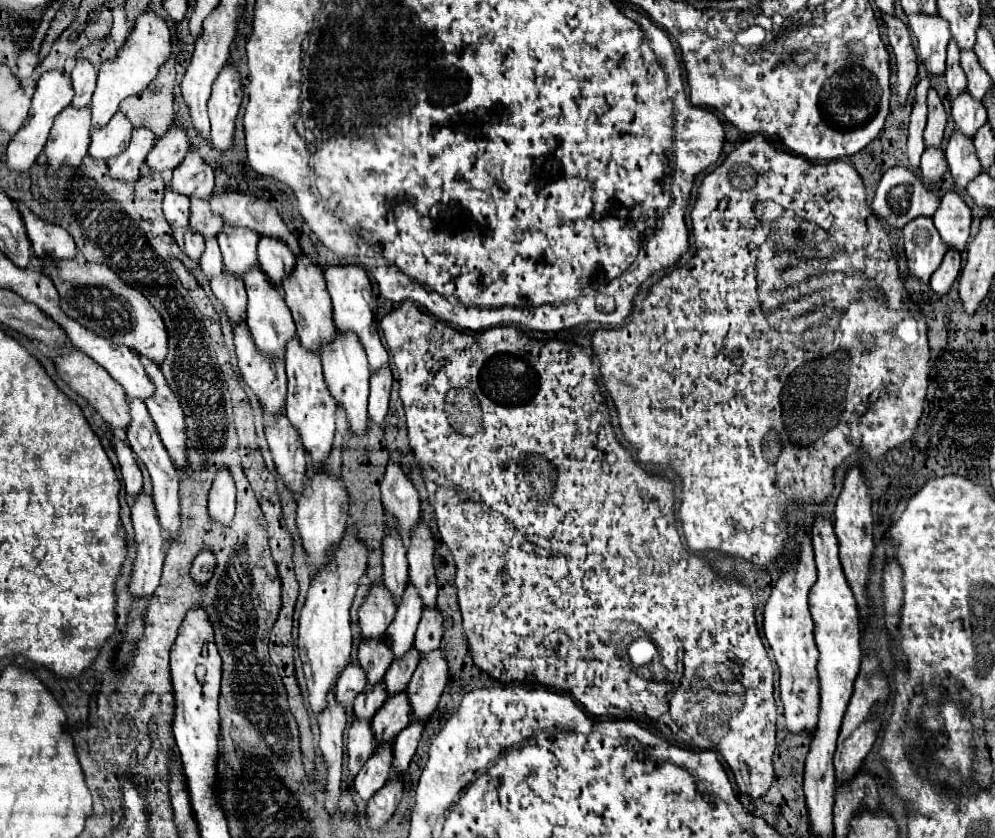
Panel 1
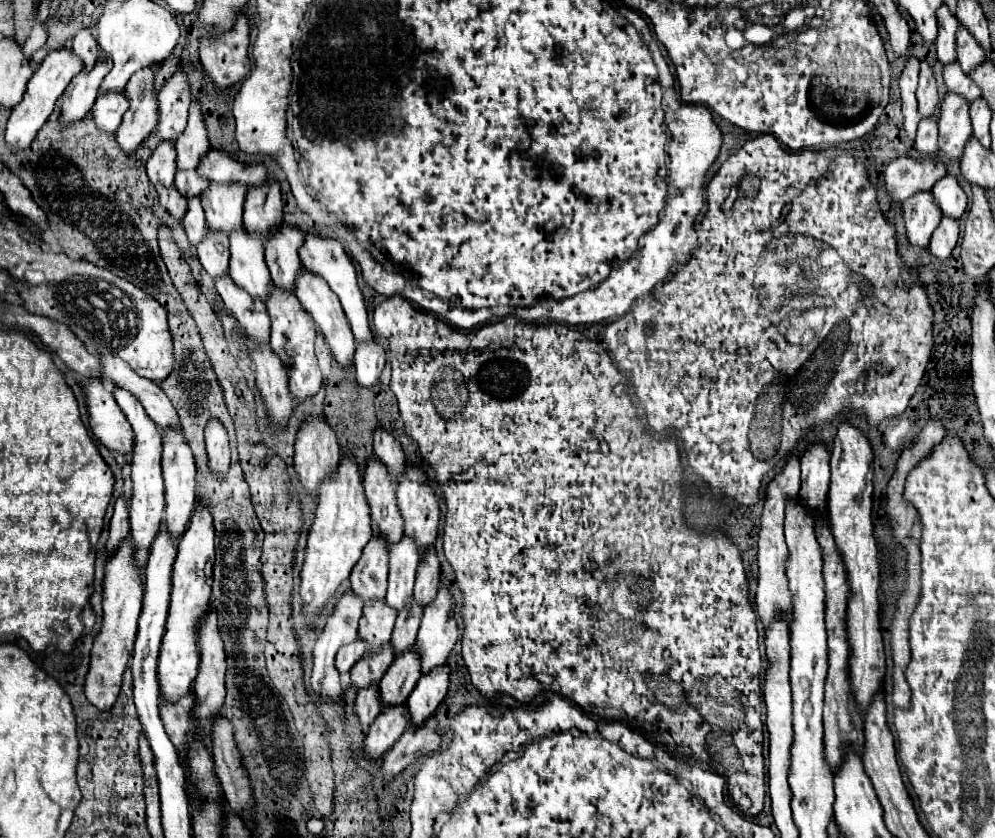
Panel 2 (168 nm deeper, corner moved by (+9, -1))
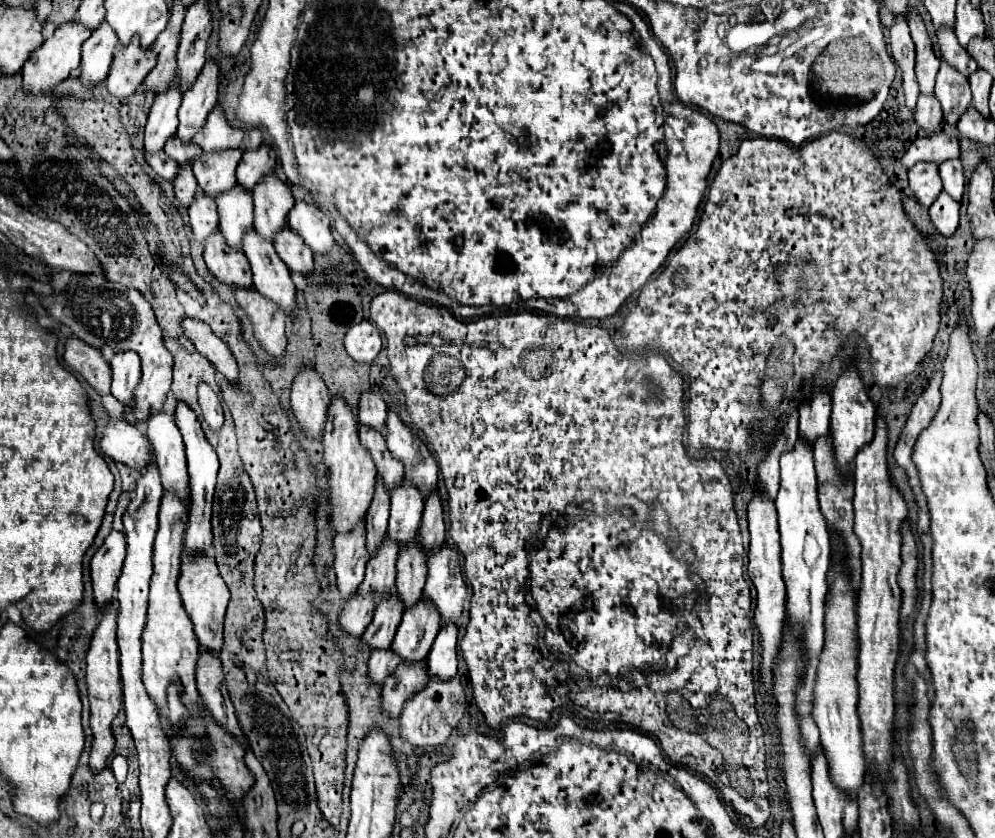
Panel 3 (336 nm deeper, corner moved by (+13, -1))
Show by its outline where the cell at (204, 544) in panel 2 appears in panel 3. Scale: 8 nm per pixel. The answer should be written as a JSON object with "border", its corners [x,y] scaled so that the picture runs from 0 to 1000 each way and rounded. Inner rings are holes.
{"border":[[[179,481],[177,486],[177,507],[185,521],[187,543],[189,543],[189,567],[191,567],[191,619],[189,631],[185,636],[185,655],[193,662],[207,662],[213,650],[213,595],[215,595],[215,581],[217,581],[217,567],[219,567],[219,545],[213,536],[213,531],[207,526],[201,505],[197,502],[197,495],[189,483]]]}

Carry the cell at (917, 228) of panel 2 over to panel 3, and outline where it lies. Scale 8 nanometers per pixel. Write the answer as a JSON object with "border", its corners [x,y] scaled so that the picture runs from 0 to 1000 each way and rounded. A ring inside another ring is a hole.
{"border":[[[921,197],[913,204],[913,218],[929,249],[935,249],[935,245],[947,228],[947,216],[943,211],[941,197]]]}

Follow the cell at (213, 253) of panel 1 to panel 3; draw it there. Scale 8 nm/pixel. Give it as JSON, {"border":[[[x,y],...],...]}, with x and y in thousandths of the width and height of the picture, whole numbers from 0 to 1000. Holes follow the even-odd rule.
{"border":[[[191,197],[183,199],[181,206],[179,206],[179,211],[175,214],[175,230],[177,230],[177,237],[187,249],[195,242],[195,237],[199,233],[199,221],[195,216],[195,206],[193,206],[193,199]]]}

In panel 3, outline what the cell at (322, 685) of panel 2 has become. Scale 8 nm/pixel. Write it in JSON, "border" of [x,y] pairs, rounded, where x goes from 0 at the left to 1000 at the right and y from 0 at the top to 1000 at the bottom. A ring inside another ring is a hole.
{"border":[[[364,626],[356,631],[352,641],[340,641],[340,646],[336,646],[336,660],[338,660],[338,667],[336,667],[338,696],[340,696],[344,720],[346,720],[366,693],[366,679],[368,679],[370,665],[368,665],[368,653],[366,653]]]}

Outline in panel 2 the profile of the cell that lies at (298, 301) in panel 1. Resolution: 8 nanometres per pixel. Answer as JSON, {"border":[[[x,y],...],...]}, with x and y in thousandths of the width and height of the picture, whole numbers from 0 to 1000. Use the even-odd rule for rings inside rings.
{"border":[[[283,266],[283,273],[267,288],[267,316],[271,321],[273,335],[289,347],[295,347],[295,335],[304,319],[299,307],[299,295],[306,290],[306,278],[289,266]]]}

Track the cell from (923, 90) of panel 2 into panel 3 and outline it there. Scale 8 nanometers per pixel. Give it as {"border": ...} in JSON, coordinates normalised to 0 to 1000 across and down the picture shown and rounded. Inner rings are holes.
{"border":[[[915,16],[915,42],[921,54],[921,92],[927,113],[939,113],[939,97],[945,82],[943,66],[937,61],[937,49],[931,39],[927,23],[921,16]]]}

